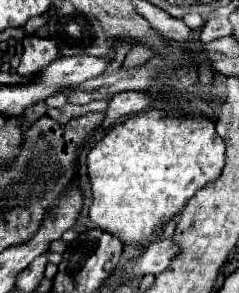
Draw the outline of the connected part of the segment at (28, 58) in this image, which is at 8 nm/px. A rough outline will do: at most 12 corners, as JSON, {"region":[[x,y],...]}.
{"region":[[24,38],[18,66],[22,78],[60,58],[58,44],[50,38]]}

